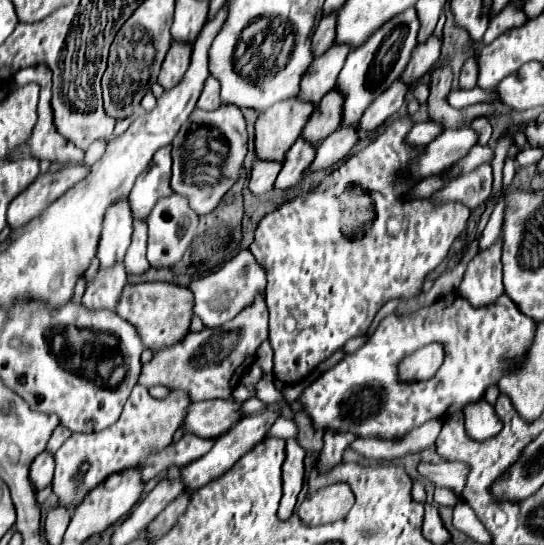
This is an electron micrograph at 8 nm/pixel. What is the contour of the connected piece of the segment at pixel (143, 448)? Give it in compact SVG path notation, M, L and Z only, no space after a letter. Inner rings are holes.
M137 384L127 404L123 406L119 420L111 428L89 434L73 432L71 438L67 438L65 444L55 452L55 478L51 486L57 500L67 508L77 508L83 502L85 494L89 494L99 482L103 482L103 478L125 468L135 468L143 464L147 456L161 452L165 446L171 444L171 438L181 426L189 404L189 396L181 390L171 390L165 400L155 400L147 388ZM81 464L89 464L89 470L79 478L77 474L81 470Z

